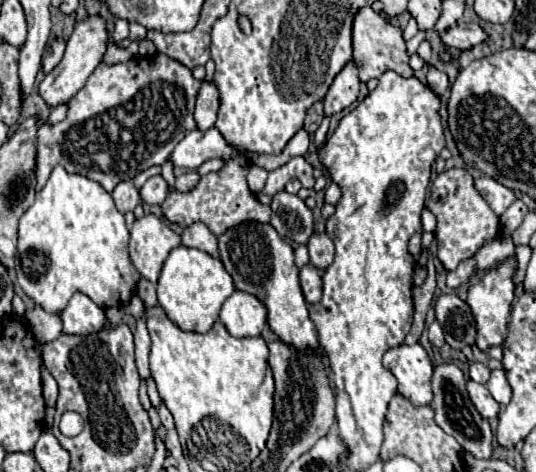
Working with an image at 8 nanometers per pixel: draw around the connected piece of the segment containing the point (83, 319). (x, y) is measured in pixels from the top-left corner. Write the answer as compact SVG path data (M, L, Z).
M83 293L71 297L67 309L61 313L61 321L63 331L71 335L91 335L107 327L105 311Z

